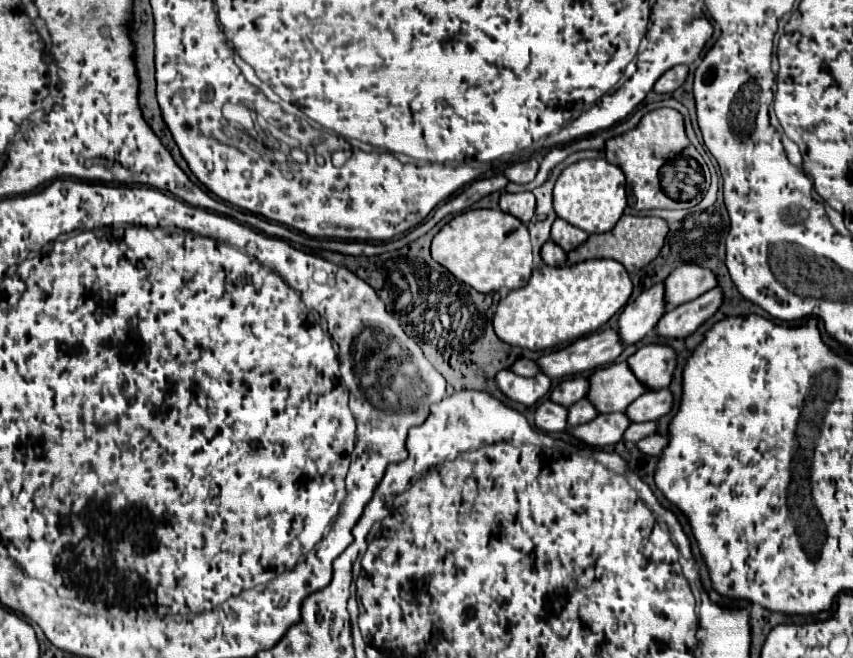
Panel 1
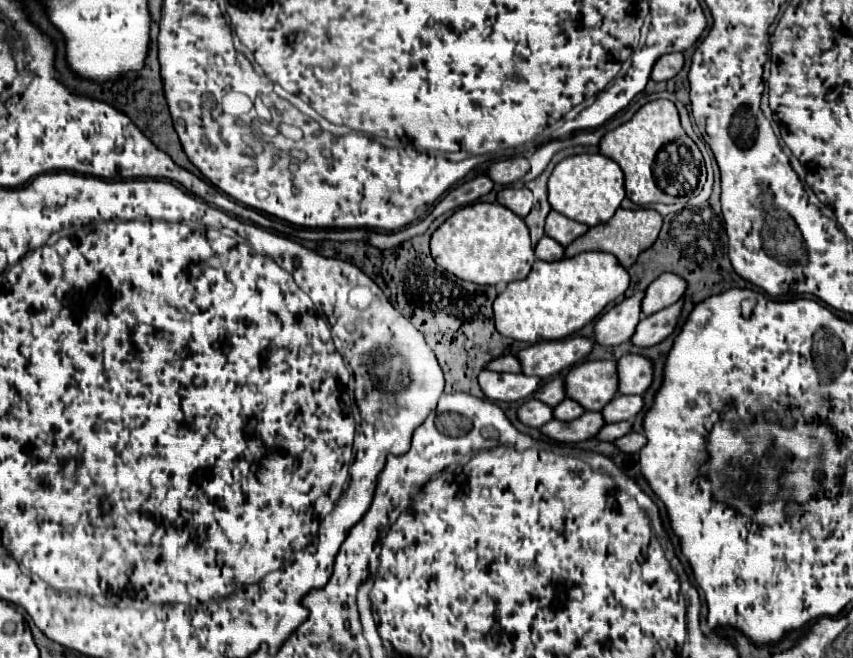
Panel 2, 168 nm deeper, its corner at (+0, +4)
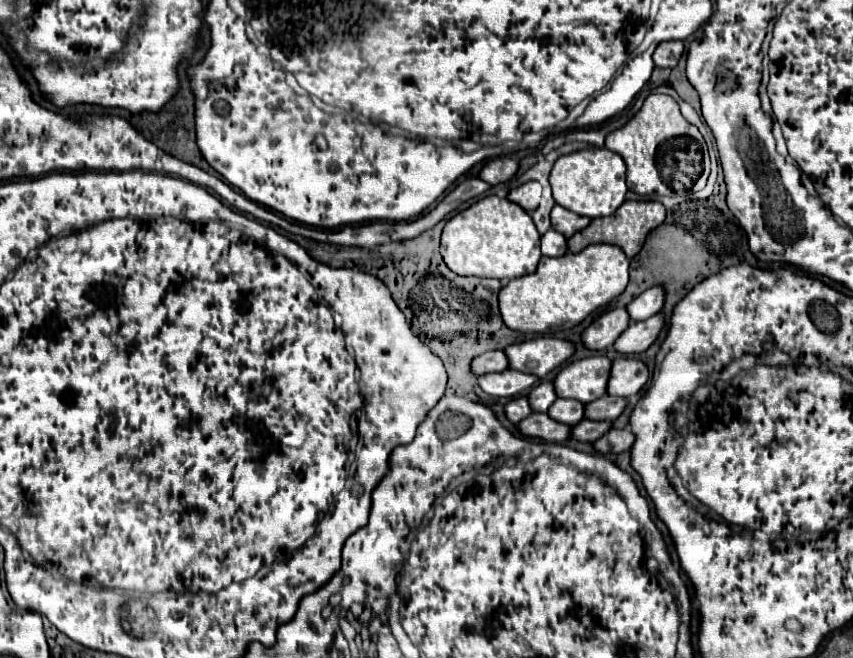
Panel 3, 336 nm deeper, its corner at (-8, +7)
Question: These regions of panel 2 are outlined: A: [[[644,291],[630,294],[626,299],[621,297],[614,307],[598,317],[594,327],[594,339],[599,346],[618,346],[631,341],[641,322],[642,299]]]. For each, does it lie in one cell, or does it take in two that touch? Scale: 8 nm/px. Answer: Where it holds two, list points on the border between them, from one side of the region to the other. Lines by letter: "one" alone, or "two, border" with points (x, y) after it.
A: one

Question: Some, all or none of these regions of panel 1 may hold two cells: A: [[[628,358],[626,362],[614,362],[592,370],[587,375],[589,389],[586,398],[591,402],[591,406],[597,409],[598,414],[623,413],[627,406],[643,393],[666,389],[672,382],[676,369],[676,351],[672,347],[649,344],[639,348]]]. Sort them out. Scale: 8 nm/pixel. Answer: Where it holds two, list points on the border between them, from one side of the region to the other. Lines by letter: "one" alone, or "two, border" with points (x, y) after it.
A: two, border (626, 362), (632, 374), (648, 389)

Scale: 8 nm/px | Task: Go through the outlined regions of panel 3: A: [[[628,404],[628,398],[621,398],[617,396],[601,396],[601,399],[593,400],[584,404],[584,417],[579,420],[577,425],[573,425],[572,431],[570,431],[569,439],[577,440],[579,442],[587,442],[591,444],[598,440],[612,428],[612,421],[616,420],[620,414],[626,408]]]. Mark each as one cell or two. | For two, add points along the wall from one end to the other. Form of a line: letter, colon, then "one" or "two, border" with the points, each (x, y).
A: two, border (584, 417), (594, 420), (607, 419), (611, 421)

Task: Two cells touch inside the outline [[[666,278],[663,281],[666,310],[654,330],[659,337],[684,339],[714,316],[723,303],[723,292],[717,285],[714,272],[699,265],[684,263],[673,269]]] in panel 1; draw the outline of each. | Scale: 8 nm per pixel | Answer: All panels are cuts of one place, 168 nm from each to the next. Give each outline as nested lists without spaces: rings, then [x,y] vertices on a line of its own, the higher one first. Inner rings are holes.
[[[690,263],[676,267],[666,278],[663,281],[666,308],[688,303],[714,287],[718,287],[712,270]]]
[[[719,286],[714,287],[688,303],[666,308],[654,330],[659,337],[667,339],[687,338],[713,317],[722,303],[723,292]]]

